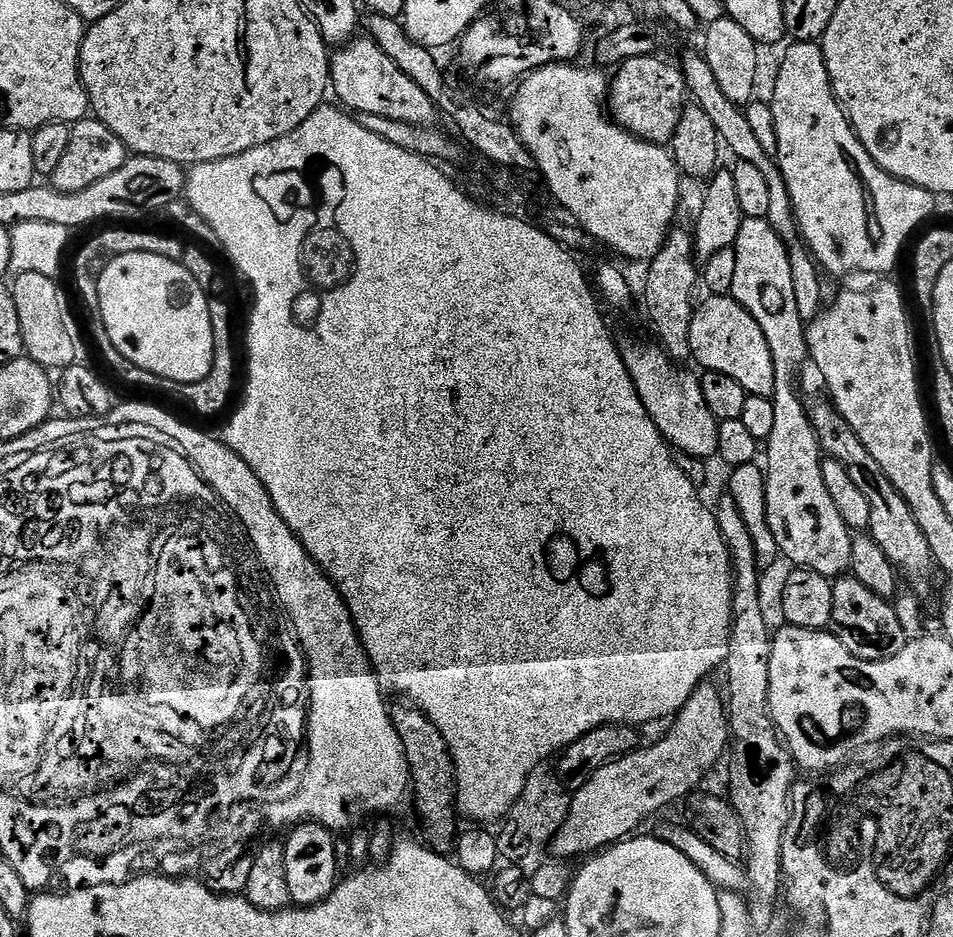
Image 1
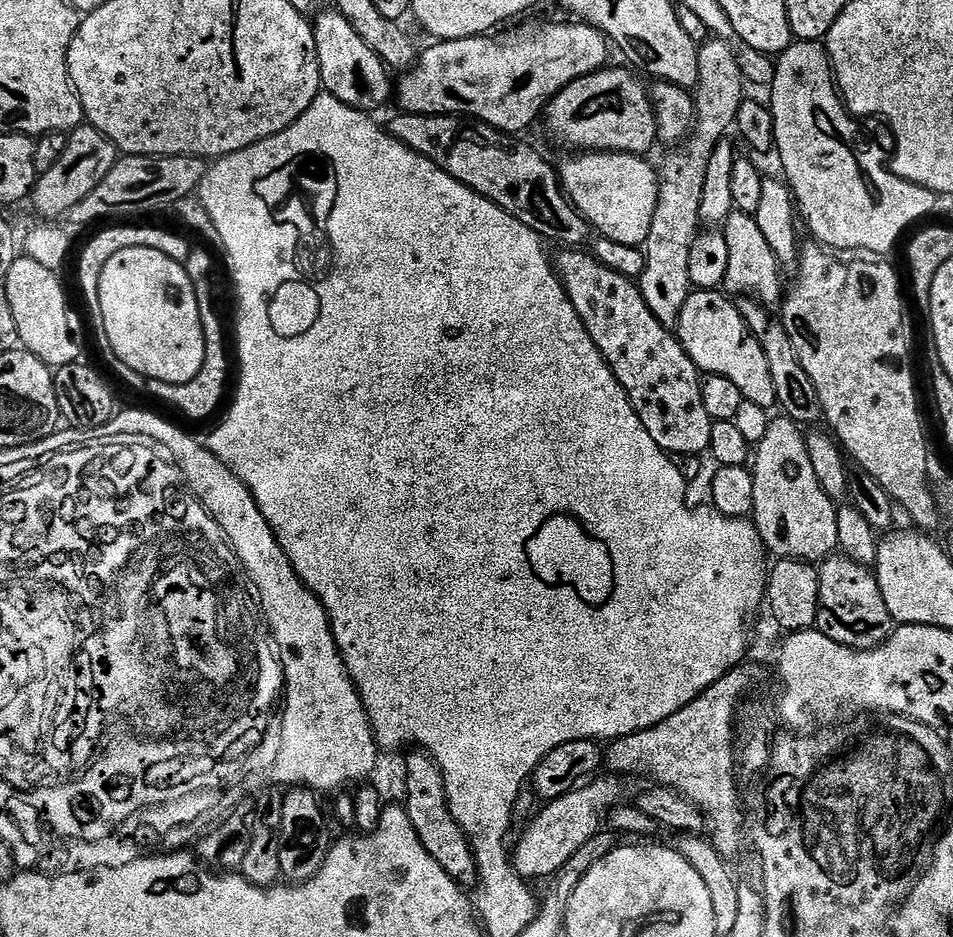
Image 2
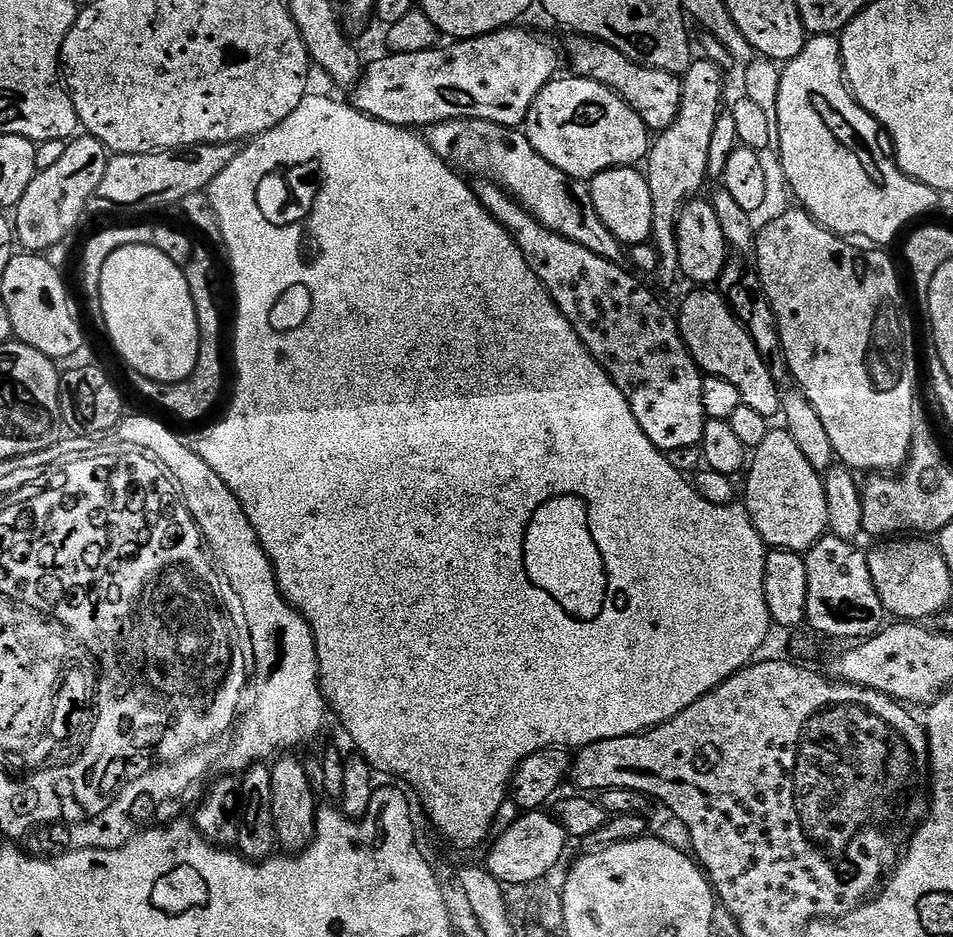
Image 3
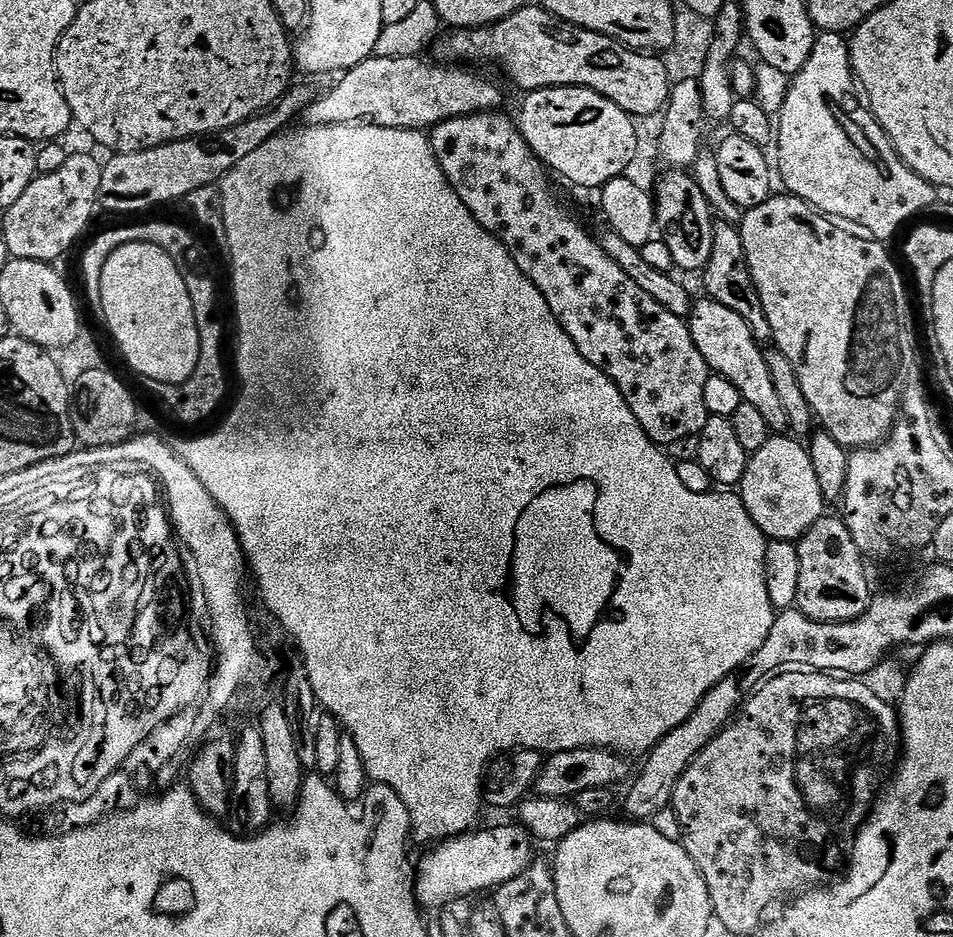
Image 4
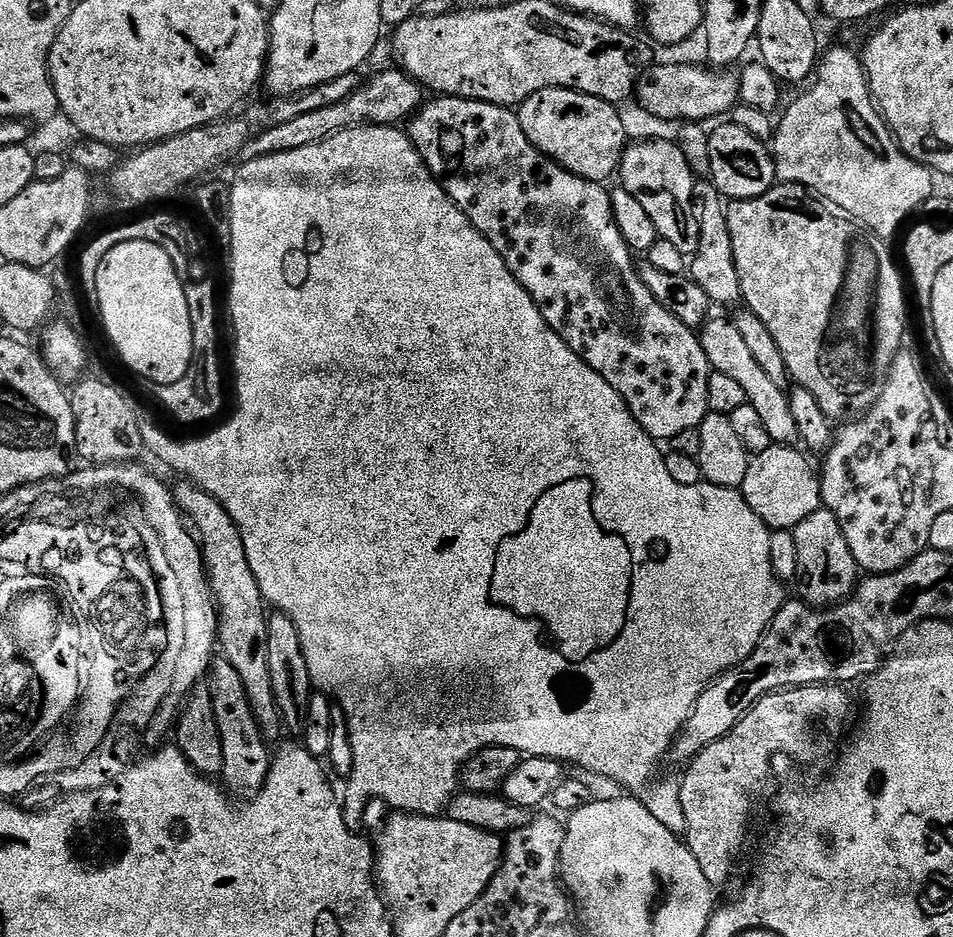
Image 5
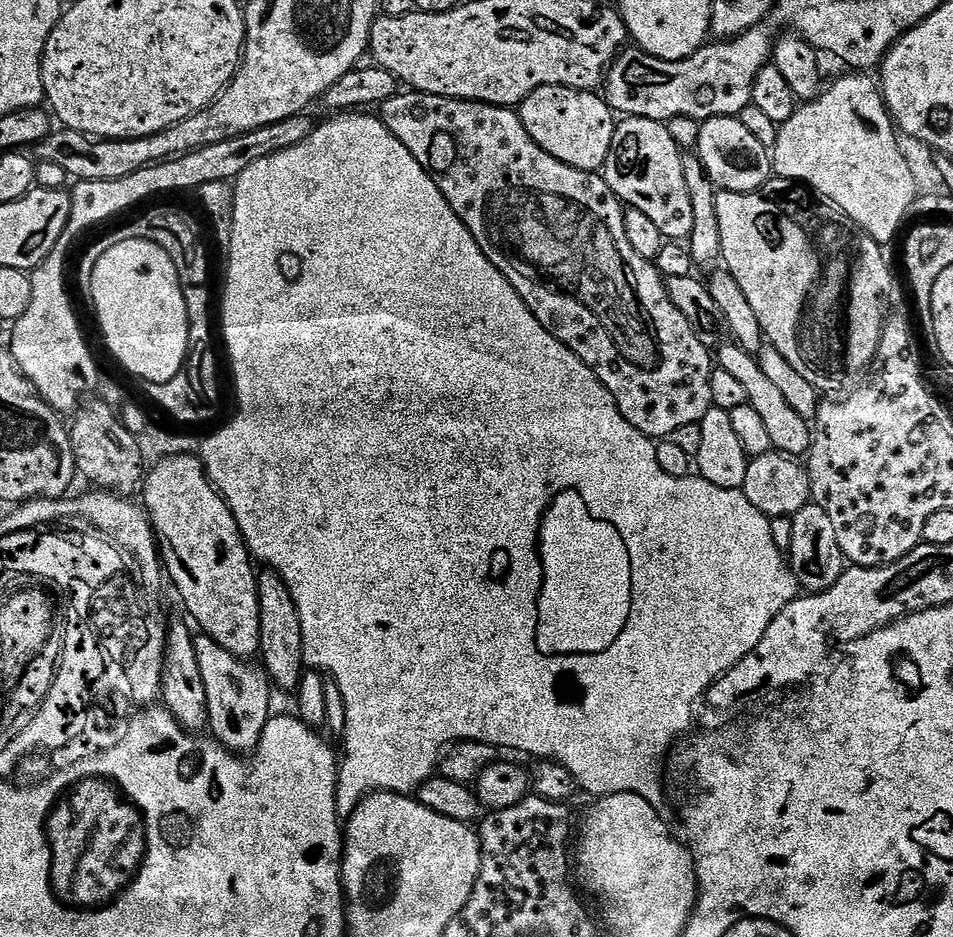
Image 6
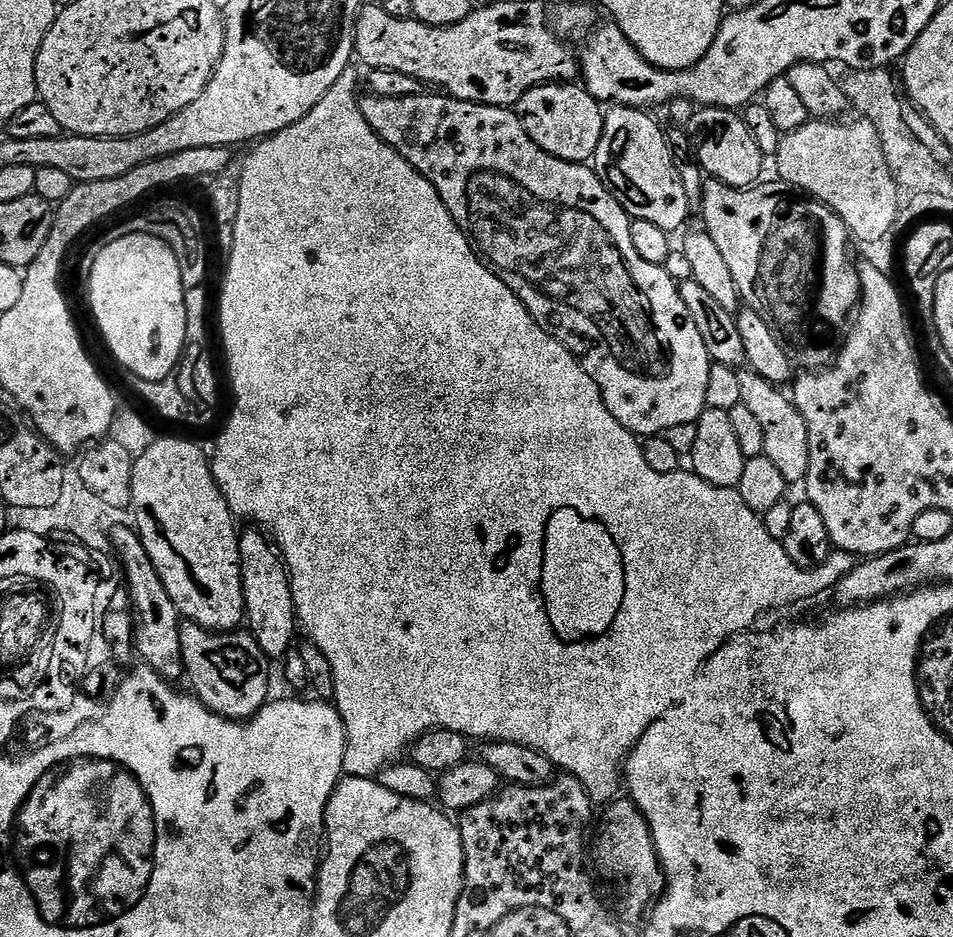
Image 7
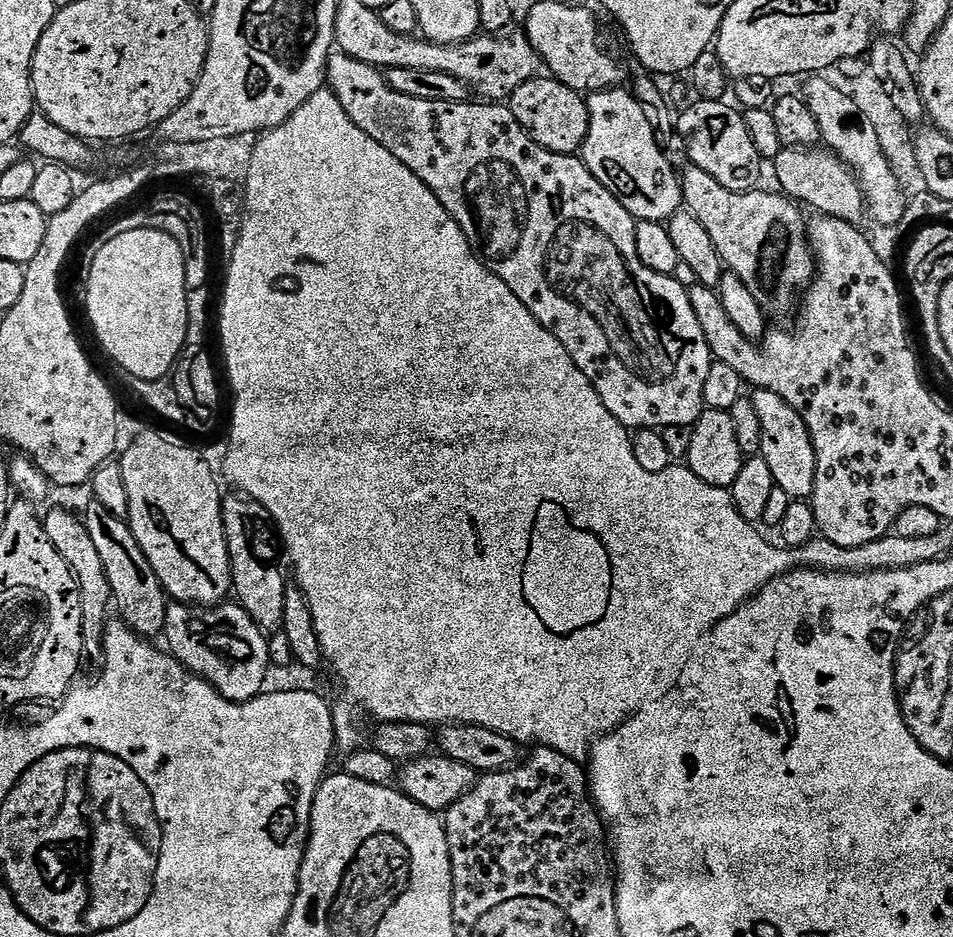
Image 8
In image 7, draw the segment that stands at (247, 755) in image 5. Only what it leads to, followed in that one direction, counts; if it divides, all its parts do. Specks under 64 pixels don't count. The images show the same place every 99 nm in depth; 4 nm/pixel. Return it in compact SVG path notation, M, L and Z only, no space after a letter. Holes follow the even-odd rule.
M181 623L180 637L182 638L182 658L187 683L192 683L191 691L197 700L201 700L211 712L217 712L225 720L247 722L269 703L268 696L268 667L270 661L267 654L260 649L258 642L247 630L234 632L211 632L197 624Z

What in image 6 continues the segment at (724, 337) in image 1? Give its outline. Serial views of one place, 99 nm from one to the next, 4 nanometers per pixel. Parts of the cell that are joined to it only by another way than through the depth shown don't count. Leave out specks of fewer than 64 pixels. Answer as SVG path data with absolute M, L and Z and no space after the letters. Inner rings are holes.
M725 342L718 349L718 366L728 371L742 385L742 390L746 390L747 404L754 406L754 410L758 410L767 432L770 433L773 449L784 453L785 456L803 457L812 444L812 429L807 421L790 408L781 391L766 378L757 357L753 353L742 350L735 342Z

